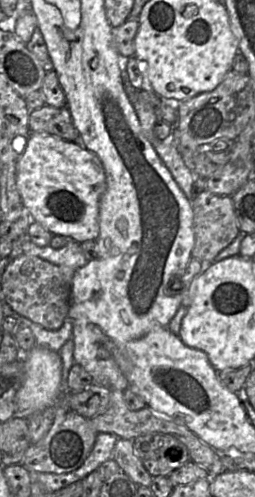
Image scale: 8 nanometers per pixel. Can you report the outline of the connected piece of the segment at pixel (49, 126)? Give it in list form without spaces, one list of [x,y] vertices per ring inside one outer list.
[[[44,105],[30,110],[29,129],[59,136],[67,141],[80,142],[80,134],[75,128],[67,106],[55,108]]]

